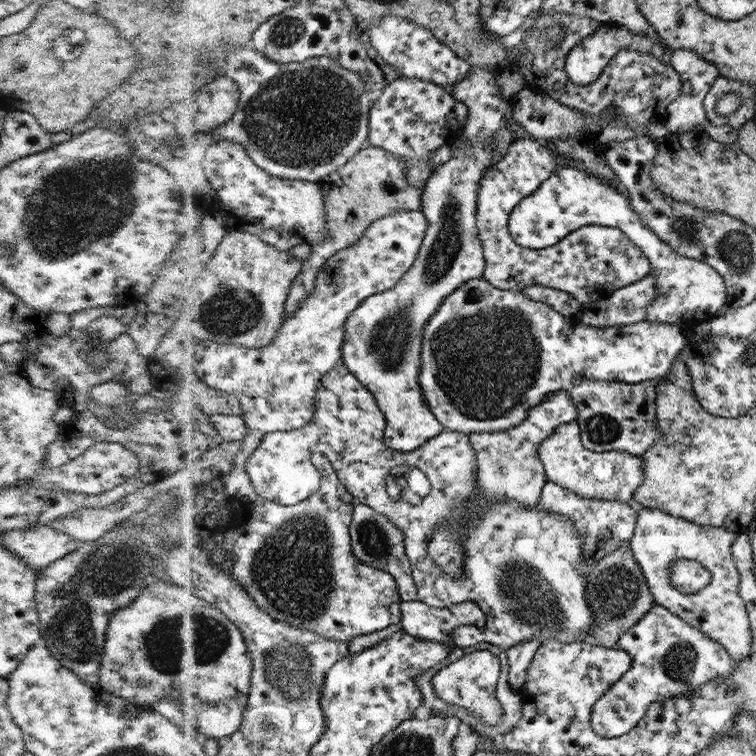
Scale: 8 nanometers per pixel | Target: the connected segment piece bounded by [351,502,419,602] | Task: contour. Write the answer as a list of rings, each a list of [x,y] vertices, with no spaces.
[[[357,504],[355,519],[351,524],[355,555],[368,566],[391,572],[399,581],[399,589],[406,602],[419,600],[419,588],[406,548],[405,532],[389,517],[371,506]]]

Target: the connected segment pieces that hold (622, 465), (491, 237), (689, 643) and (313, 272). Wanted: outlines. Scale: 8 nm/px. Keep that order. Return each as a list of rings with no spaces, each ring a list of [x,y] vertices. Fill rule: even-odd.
[[[574,422],[560,425],[539,444],[539,459],[546,469],[547,481],[558,484],[579,497],[630,502],[643,484],[645,466],[642,458],[619,451],[594,452],[583,447],[582,432]]]
[[[527,137],[508,147],[507,154],[495,162],[483,175],[478,196],[478,229],[486,255],[483,278],[496,288],[522,291],[530,286],[547,286],[571,294],[581,305],[608,298],[619,288],[627,287],[650,274],[651,263],[639,245],[619,228],[586,225],[577,228],[567,239],[554,247],[532,249],[508,242],[506,222],[511,212],[538,190],[558,170],[552,150],[540,146],[540,141]]]
[[[656,604],[616,644],[632,659],[631,668],[610,686],[590,708],[590,724],[603,737],[620,737],[643,719],[653,702],[685,696],[707,682],[717,682],[724,691],[738,691],[730,679],[736,666],[733,658],[709,636],[684,623],[674,612]]]
[[[363,148],[347,166],[343,166],[321,184],[327,190],[329,212],[329,238],[314,244],[311,256],[303,265],[303,274],[294,283],[287,302],[287,316],[298,312],[299,306],[316,290],[321,267],[338,251],[356,244],[377,220],[396,214],[400,210],[422,211],[426,186],[418,188],[407,178],[406,158],[396,157],[383,148]],[[331,234],[331,235],[330,235]]]

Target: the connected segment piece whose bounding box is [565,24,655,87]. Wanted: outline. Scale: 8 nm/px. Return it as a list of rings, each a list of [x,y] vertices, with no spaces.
[[[612,24],[600,25],[596,31],[584,38],[578,45],[574,46],[567,54],[565,60],[565,71],[568,78],[578,86],[585,87],[593,80],[600,78],[602,72],[611,62],[611,59],[620,52],[620,50],[637,50],[641,54],[652,54],[655,40],[640,33],[632,32],[624,25]]]

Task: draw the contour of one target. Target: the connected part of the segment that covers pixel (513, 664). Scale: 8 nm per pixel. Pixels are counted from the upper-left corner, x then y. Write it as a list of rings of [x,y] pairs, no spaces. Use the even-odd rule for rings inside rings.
[[[534,639],[505,650],[507,652],[507,661],[510,665],[510,674],[507,680],[510,682],[513,691],[519,693],[522,688],[528,667],[540,645],[541,642]]]

